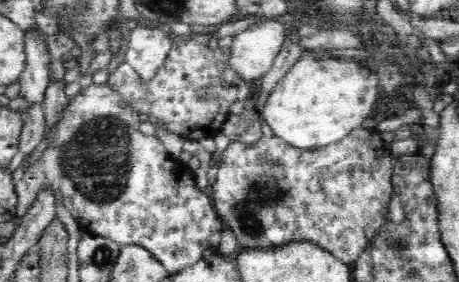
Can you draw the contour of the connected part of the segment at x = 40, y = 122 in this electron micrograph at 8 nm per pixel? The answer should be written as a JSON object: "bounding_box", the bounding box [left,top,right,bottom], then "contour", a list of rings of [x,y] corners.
{"bounding_box":[20,103,48,157],"contour":[[[34,103],[30,109],[26,109],[24,131],[20,137],[20,153],[26,157],[42,143],[42,139],[46,139],[48,125],[44,115],[46,115],[44,103]]]}

